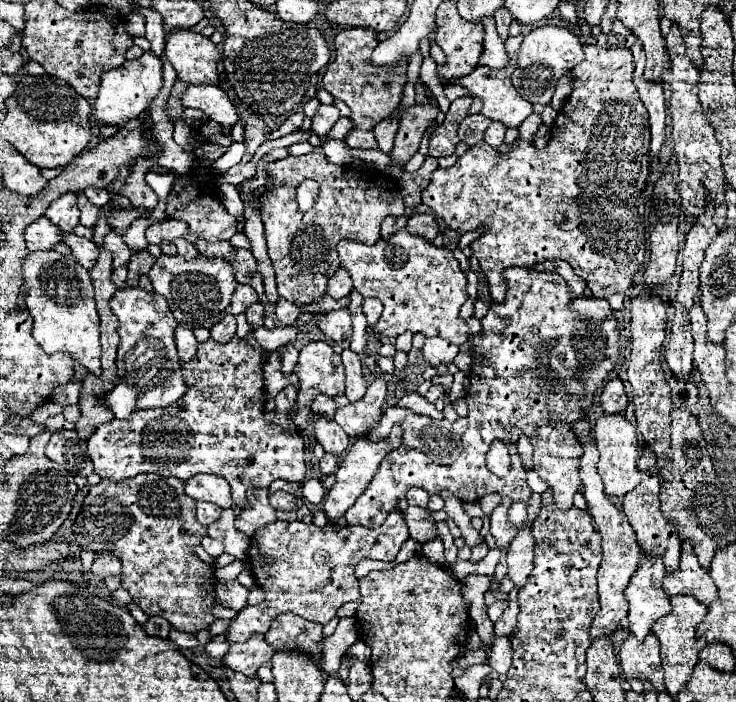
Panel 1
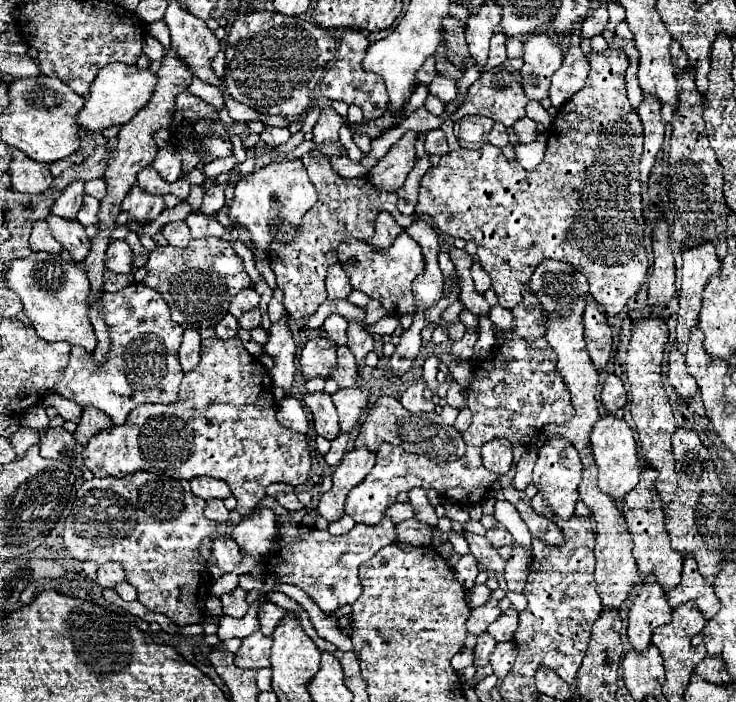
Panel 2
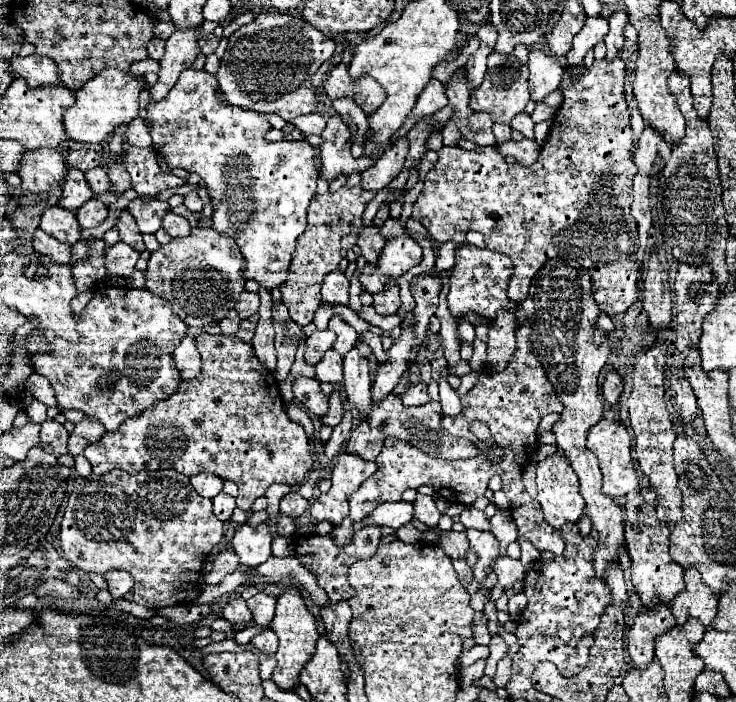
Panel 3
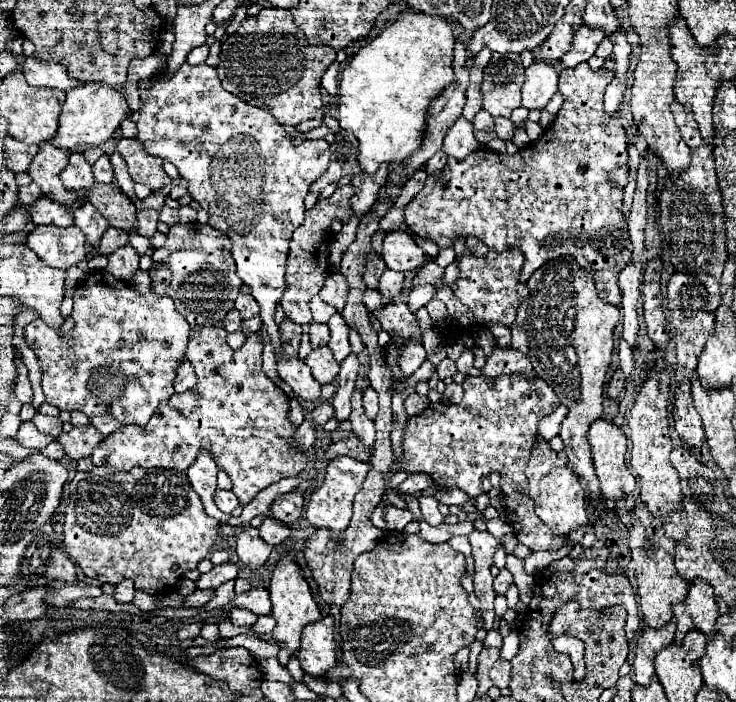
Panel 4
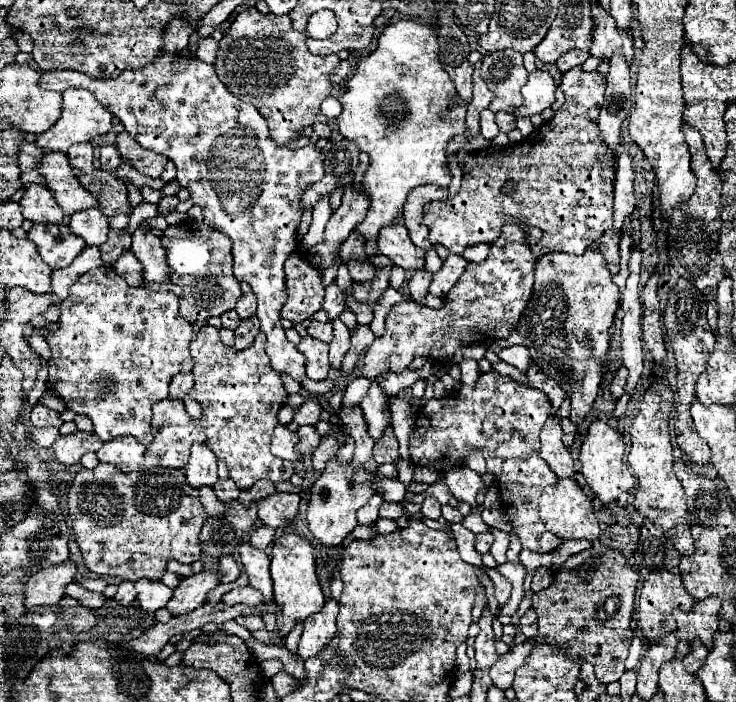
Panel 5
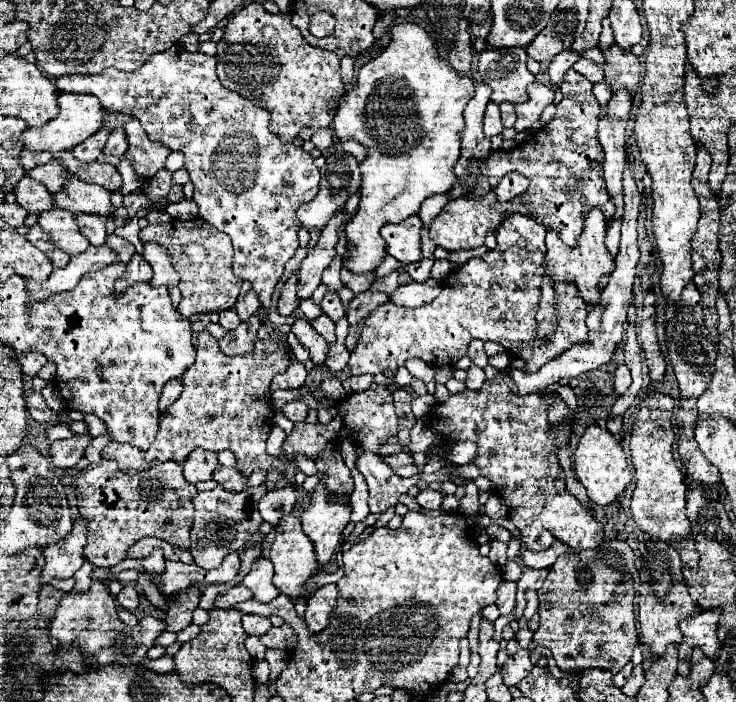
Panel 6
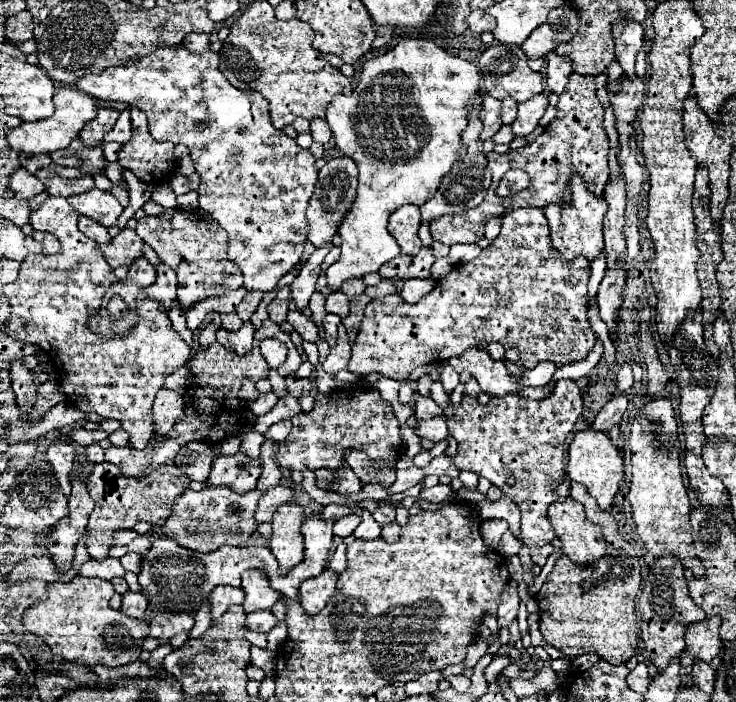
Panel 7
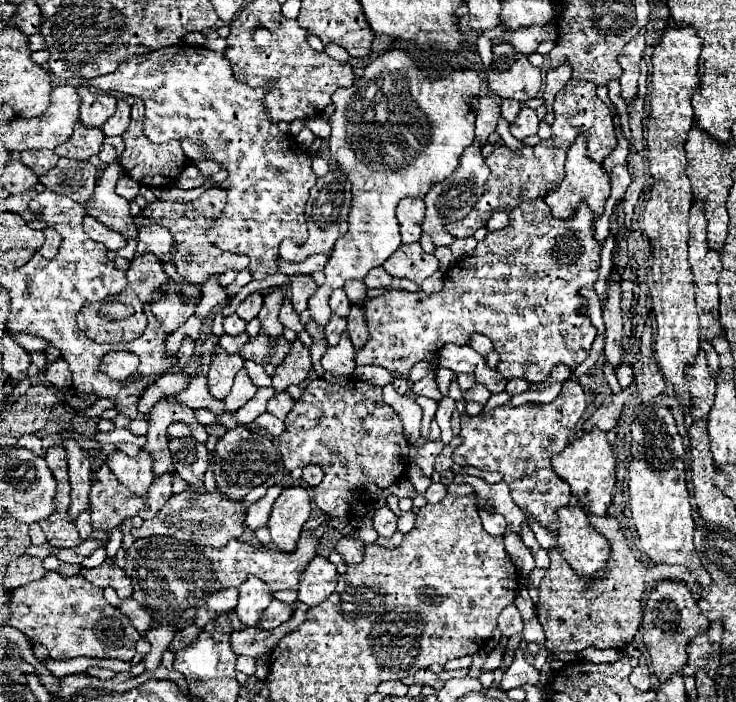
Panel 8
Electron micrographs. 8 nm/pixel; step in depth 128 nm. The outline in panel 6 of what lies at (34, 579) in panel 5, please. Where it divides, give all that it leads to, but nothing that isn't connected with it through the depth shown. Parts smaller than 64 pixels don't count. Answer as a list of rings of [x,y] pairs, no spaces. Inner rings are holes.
[[[78,518],[74,522],[74,530],[60,540],[60,544],[54,544],[52,548],[44,548],[44,560],[46,566],[40,574],[40,586],[52,584],[52,580],[66,580],[72,578],[74,572],[84,564],[84,548],[86,536],[84,536],[84,522]]]

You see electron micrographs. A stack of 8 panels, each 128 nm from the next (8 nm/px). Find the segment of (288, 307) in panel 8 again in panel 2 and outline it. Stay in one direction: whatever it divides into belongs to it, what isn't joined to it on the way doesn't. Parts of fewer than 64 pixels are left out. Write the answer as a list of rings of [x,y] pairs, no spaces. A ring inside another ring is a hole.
[[[348,346],[338,348],[338,354],[340,354],[340,366],[336,368],[336,372],[332,372],[332,378],[338,382],[340,388],[352,388],[358,382],[358,364]]]

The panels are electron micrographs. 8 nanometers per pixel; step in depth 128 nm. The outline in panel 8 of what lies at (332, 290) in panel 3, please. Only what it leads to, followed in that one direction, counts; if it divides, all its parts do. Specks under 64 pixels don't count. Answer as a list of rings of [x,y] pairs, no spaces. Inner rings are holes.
[[[344,288],[332,292],[332,296],[330,296],[330,308],[332,308],[334,314],[338,314],[338,316],[342,316],[342,318],[348,316],[348,312],[350,312],[350,300],[346,298]]]

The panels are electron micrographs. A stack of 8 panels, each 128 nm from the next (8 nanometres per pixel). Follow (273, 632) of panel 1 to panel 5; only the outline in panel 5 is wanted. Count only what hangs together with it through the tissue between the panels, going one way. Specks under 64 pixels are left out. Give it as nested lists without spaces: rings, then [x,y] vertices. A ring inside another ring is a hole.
[[[238,586],[238,588],[230,590],[228,594],[222,596],[222,602],[228,604],[228,606],[234,606],[234,604],[260,606],[260,604],[266,604],[264,596],[256,588],[252,588],[252,586]]]

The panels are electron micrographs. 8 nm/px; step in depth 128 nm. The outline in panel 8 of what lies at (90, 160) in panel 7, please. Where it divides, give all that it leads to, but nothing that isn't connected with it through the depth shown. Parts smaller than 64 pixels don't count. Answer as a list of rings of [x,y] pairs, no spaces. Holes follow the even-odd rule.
[[[76,122],[74,134],[68,142],[60,144],[60,148],[54,148],[58,156],[72,158],[72,160],[88,160],[90,156],[98,154],[104,144],[104,134],[98,128],[84,128],[84,124]]]

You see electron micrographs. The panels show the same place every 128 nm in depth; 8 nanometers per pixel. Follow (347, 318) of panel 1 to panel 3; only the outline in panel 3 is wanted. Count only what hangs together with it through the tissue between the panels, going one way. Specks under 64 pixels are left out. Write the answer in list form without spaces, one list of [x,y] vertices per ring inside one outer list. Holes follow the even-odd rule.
[[[332,316],[332,318],[330,318],[328,328],[336,334],[334,350],[336,350],[336,352],[340,352],[342,356],[344,356],[346,352],[350,352],[350,350],[352,350],[352,346],[354,346],[354,342],[356,342],[356,338],[358,338],[356,330],[354,330],[352,326],[348,326],[340,316]]]

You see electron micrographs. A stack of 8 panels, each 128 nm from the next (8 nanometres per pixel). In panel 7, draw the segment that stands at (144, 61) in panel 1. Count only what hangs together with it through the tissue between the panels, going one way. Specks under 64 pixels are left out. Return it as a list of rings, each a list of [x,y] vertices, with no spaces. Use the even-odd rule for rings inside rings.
[[[64,86],[58,90],[58,94],[54,96],[54,106],[56,106],[56,112],[50,118],[38,120],[38,122],[22,122],[18,128],[14,128],[14,132],[8,134],[10,148],[16,152],[30,152],[30,154],[44,154],[44,152],[50,154],[54,150],[68,148],[70,142],[78,138],[84,124],[96,118],[94,98],[72,86]]]

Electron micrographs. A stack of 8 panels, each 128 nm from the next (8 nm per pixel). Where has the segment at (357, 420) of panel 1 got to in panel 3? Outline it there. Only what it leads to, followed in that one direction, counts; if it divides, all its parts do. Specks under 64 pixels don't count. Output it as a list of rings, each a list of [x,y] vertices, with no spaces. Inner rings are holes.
[[[336,390],[336,392],[330,394],[330,410],[328,410],[328,416],[322,422],[334,428],[342,422],[342,418],[344,418],[344,402],[340,398],[340,392]]]

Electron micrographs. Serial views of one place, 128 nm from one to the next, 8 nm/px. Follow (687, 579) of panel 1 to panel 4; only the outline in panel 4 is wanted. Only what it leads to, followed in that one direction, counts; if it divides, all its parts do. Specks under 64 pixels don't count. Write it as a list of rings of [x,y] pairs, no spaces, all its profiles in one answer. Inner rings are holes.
[[[694,580],[690,584],[684,602],[674,604],[672,610],[678,624],[674,642],[682,642],[682,636],[686,636],[690,630],[714,632],[714,624],[718,618],[718,604],[714,602],[712,586],[706,584],[704,580]]]

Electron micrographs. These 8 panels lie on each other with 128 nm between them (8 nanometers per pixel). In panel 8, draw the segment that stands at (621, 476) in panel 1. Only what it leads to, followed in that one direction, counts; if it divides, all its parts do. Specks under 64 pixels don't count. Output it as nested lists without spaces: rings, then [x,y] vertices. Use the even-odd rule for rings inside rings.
[[[598,428],[590,430],[582,438],[576,438],[556,458],[552,458],[554,472],[558,472],[558,476],[570,484],[572,494],[580,500],[580,504],[596,516],[604,516],[612,502],[612,492],[616,484],[614,466],[616,466],[616,458],[612,454],[612,448],[606,440],[606,434]]]

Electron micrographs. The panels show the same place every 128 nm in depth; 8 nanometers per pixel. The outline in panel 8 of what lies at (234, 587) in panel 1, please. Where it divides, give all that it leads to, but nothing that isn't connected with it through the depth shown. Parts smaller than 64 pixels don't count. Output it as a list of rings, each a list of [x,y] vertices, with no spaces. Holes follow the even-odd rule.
[[[272,600],[270,606],[264,610],[264,614],[260,616],[258,628],[262,628],[262,630],[272,630],[272,628],[288,622],[290,616],[292,616],[292,610],[294,610],[294,604],[288,606],[288,604],[284,604],[284,602]]]

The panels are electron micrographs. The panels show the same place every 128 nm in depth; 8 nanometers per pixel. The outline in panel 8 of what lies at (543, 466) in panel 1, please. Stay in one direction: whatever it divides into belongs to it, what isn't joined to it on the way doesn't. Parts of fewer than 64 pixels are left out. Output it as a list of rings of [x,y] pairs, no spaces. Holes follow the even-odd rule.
[[[576,504],[562,506],[556,512],[560,520],[558,550],[562,558],[580,576],[590,576],[596,570],[600,570],[610,556],[610,544],[588,522],[584,508]]]

